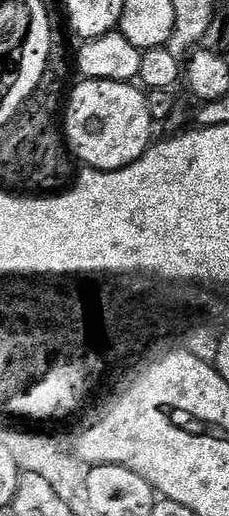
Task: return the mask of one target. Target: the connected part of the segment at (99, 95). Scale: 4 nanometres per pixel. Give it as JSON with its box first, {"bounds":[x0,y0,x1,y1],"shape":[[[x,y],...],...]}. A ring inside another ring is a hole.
{"bounds":[65,80,153,172],"shape":[[[89,80],[78,81],[80,84],[71,92],[71,101],[67,104],[65,112],[65,135],[67,147],[71,149],[76,161],[84,160],[88,169],[96,172],[112,172],[118,168],[129,166],[137,162],[147,153],[153,143],[151,137],[151,111],[147,101],[147,92],[142,87],[122,80]]]}

